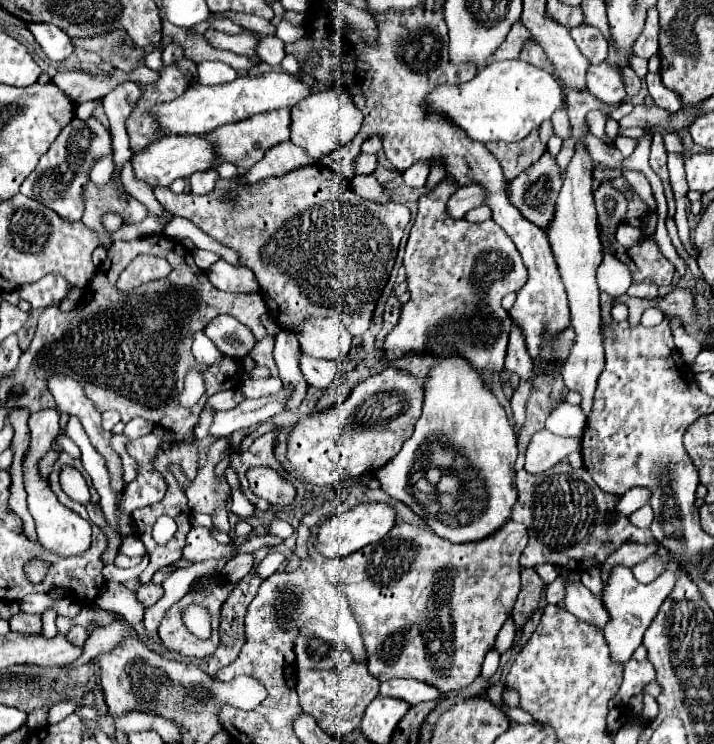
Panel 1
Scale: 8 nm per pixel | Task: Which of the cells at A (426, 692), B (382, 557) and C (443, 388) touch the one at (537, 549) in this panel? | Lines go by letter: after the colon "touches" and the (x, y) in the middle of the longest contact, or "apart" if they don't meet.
A: apart
B: touches (527, 539)
C: touches (516, 496)

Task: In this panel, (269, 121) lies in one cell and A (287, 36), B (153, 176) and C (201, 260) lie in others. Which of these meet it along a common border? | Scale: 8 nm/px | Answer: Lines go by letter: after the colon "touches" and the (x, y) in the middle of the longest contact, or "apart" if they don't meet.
A: apart
B: touches (210, 147)
C: apart

